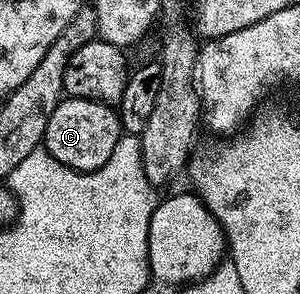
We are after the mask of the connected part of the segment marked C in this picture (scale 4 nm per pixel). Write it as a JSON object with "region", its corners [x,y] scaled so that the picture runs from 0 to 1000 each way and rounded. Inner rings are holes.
{"region":[[[217,327],[183,381],[170,381],[170,408],[157,408],[143,503],[183,531],[197,558],[270,592],[300,592],[370,544],[370,517],[383,517],[383,490],[397,490],[407,452],[400,384],[367,350]]]}

